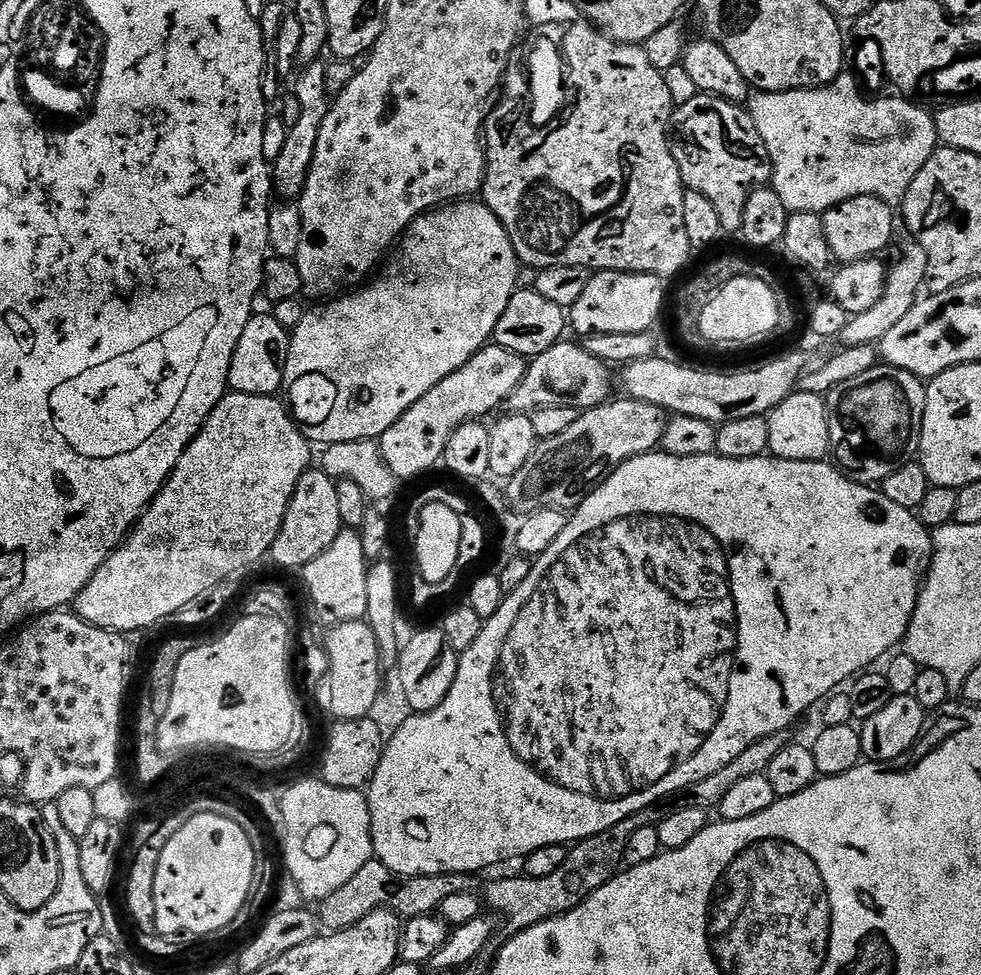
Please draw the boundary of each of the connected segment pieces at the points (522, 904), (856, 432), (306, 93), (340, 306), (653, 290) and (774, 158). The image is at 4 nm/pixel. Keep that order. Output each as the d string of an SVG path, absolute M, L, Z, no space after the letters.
M655 807L646 808L618 822L618 826L602 834L579 841L569 851L566 862L562 862L562 866L558 866L558 870L554 870L554 874L546 878L519 874L520 876L508 876L505 880L490 881L484 892L482 891L483 903L487 907L489 904L493 908L493 913L501 912L510 923L520 928L529 928L552 916L561 916L574 910L621 871L626 854L626 842L630 842L630 838L637 830L642 830L642 826L655 826L660 823L662 816L656 811Z
M877 366L866 370L866 374L853 378L850 382L828 393L826 403L832 443L830 456L835 467L855 484L880 486L886 478L890 478L890 474L894 474L894 470L902 470L902 466L913 463L920 451L920 431L924 425L927 393L925 381L920 377L906 370L887 366Z
M323 63L309 64L303 69L294 88L294 95L300 103L298 122L294 122L288 129L286 146L282 146L282 154L274 161L274 192L277 197L285 196L285 201L299 201L304 193L308 171L314 158L314 146L318 146L318 130L322 130L322 122L326 122L326 114L330 107L330 97L324 85L324 73L326 71Z
M453 202L424 213L412 223L406 235L399 241L395 249L396 257L388 268L388 276L382 277L377 284L369 283L351 294L329 299L321 303L324 304L321 308L309 307L305 311L302 322L298 322L298 326L291 329L290 354L284 375L287 381L286 393L288 392L289 400L287 403L290 405L290 411L296 423L300 426L300 431L313 445L329 446L338 443L375 441L386 430L390 430L390 426L394 426L394 422L398 422L398 418L402 418L402 414L406 414L406 410L410 410L410 406L414 406L414 402L418 402L418 398L422 398L426 390L438 386L438 382L442 382L446 374L454 374L454 370L462 367L476 351L495 337L498 318L506 314L506 306L510 306L510 298L517 292L518 285L521 283L519 280L522 265L510 242L510 234L506 234L506 226L498 222L498 218L488 209L487 204L472 203L476 202Z
M597 271L582 298L570 309L571 331L573 328L580 338L649 331L664 308L664 284L661 277L646 272Z
M841 74L833 84L825 84L823 88L799 88L789 92L757 91L751 97L750 111L754 126L758 126L758 134L762 134L766 150L770 150L770 184L776 189L778 198L782 198L789 213L823 214L859 196L877 196L889 202L903 201L910 184L914 178L918 178L918 170L926 166L938 147L936 121L929 109L911 99L880 99L884 98L865 95L857 77L852 74Z

